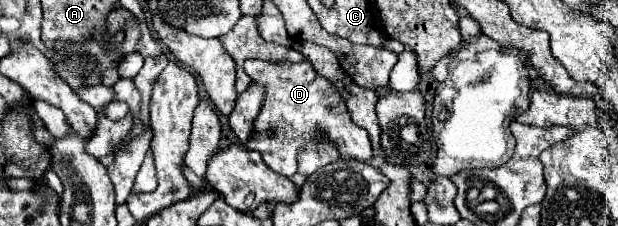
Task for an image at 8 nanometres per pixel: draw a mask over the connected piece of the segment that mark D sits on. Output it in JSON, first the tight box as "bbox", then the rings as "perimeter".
{"bbox":[243,60,373,178],"perimeter":[[[245,60],[243,68],[251,80],[257,80],[267,88],[265,102],[255,120],[255,130],[247,142],[247,148],[257,150],[273,172],[291,178],[297,172],[297,156],[309,142],[317,142],[321,130],[327,134],[329,142],[337,146],[341,156],[371,162],[373,146],[369,134],[351,120],[343,96],[339,96],[333,84],[325,80],[325,76],[317,74],[309,62],[273,64],[263,60]]]}

